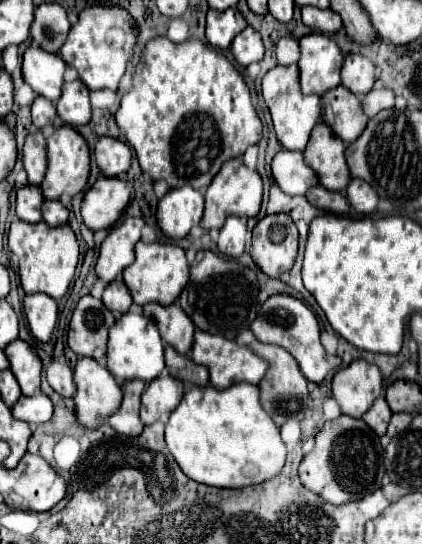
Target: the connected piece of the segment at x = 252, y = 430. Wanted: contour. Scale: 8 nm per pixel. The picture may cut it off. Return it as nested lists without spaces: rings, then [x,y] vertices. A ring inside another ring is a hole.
[[[235,383],[227,389],[189,387],[165,425],[165,441],[189,479],[227,489],[271,479],[283,469],[287,453],[277,425],[259,403],[259,387],[251,383]]]

